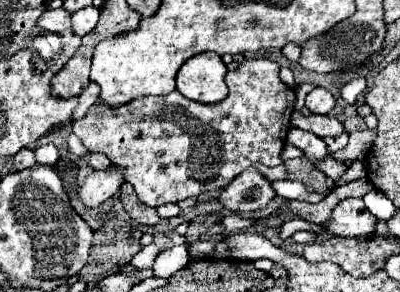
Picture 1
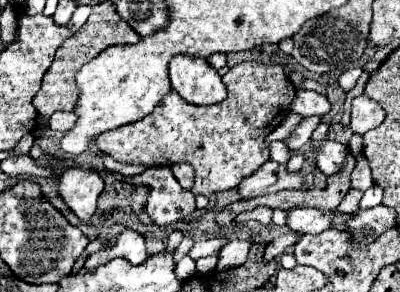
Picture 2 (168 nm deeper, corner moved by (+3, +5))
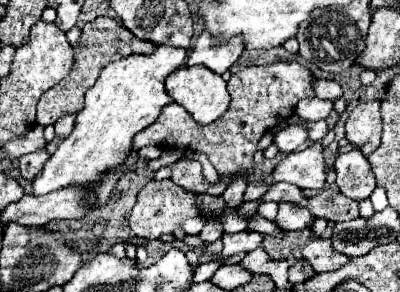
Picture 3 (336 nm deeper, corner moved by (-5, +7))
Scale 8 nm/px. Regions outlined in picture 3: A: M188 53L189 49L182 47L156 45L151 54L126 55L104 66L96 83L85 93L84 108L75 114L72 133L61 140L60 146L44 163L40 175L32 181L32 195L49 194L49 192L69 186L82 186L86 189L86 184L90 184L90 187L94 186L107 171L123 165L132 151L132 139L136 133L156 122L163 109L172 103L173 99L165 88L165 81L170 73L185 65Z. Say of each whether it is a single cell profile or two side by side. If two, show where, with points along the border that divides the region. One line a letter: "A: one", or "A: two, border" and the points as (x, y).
A: one

